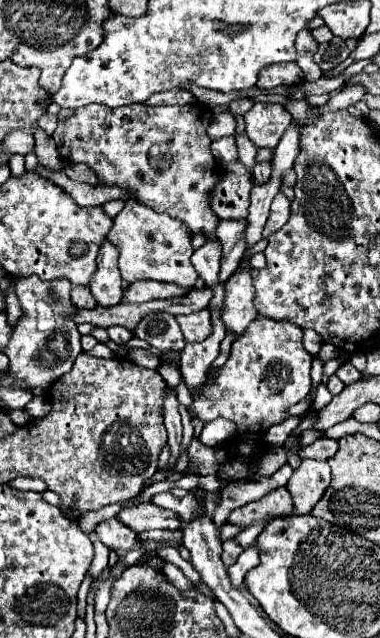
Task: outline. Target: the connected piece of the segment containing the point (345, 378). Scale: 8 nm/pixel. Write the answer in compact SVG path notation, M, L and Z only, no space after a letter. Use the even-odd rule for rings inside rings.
M347 361L347 363L343 363L339 369L337 369L337 373L335 373L345 385L351 385L351 383L355 383L355 381L359 381L359 377L361 377L361 373Z

